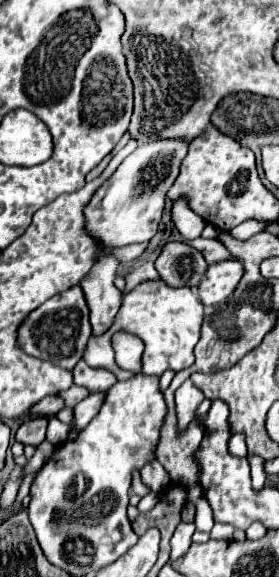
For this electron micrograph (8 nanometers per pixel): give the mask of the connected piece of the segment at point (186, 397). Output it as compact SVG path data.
M185 380L177 392L175 392L175 404L177 404L177 420L179 420L179 430L187 428L187 424L195 418L195 412L199 404L205 400L203 392L193 386L191 380Z

